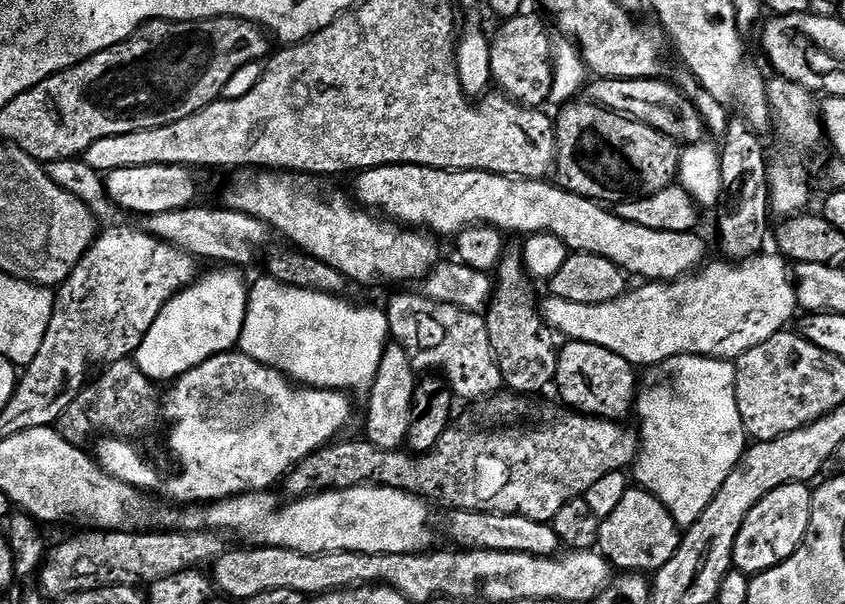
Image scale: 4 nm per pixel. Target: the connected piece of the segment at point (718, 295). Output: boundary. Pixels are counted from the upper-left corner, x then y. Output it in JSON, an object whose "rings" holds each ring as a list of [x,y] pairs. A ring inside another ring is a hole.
{"rings":[[[761,254],[753,260],[734,265],[728,262],[714,264],[705,276],[689,274],[671,282],[644,282],[639,285],[641,288],[637,292],[629,291],[605,304],[566,302],[566,298],[548,294],[545,300],[539,301],[538,307],[548,327],[553,333],[561,337],[564,335],[565,341],[581,340],[602,346],[605,350],[614,350],[618,358],[626,358],[626,362],[633,366],[664,364],[681,356],[705,356],[711,360],[735,362],[748,350],[754,350],[754,346],[785,331],[791,325],[788,323],[792,315],[798,312],[796,285],[789,261],[779,254],[768,255]]]}

